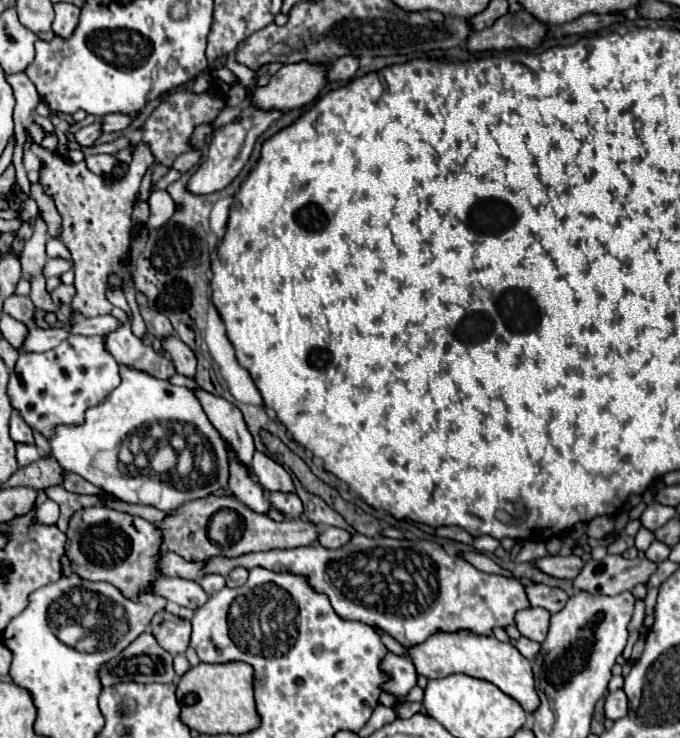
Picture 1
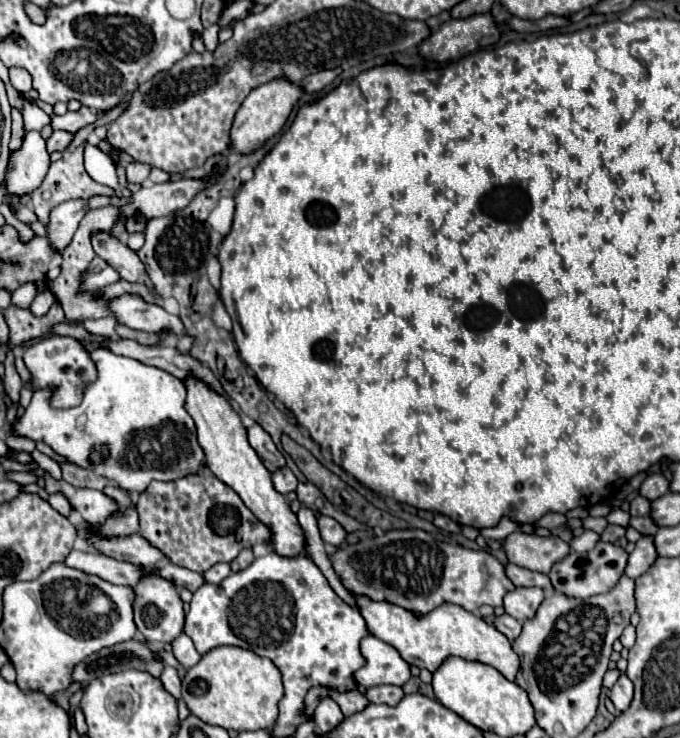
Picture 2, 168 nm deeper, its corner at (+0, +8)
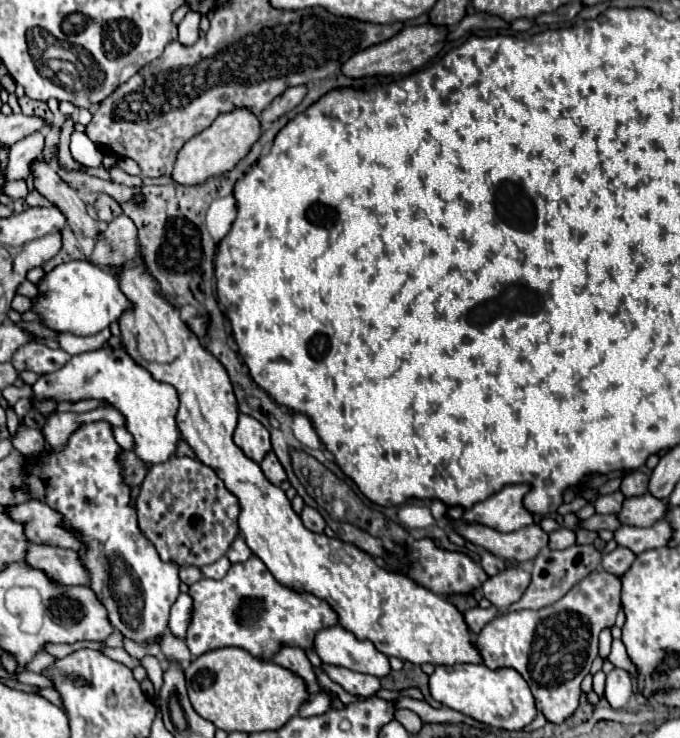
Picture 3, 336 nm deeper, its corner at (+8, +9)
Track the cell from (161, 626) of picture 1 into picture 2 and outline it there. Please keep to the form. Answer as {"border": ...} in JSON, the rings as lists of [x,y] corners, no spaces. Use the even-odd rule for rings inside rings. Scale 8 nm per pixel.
{"border":[[[143,575],[139,583],[133,587],[135,599],[133,599],[133,621],[137,623],[137,631],[147,641],[161,641],[171,643],[175,637],[183,633],[185,613],[183,613],[183,601],[177,593],[177,587],[169,579],[161,579],[161,575]]]}

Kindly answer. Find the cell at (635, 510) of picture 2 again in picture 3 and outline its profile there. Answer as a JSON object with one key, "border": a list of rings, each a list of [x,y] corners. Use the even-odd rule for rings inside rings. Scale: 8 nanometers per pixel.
{"border":[[[621,492],[601,496],[595,502],[595,510],[597,510],[597,514],[619,514],[623,508],[623,500],[625,500],[625,496]]]}

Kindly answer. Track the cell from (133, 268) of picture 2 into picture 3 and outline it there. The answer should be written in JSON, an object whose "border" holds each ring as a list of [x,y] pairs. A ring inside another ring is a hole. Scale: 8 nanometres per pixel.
{"border":[[[41,158],[39,162],[31,164],[31,172],[35,174],[35,188],[51,200],[55,206],[61,208],[61,212],[67,216],[67,224],[75,232],[77,238],[89,236],[91,240],[99,240],[101,228],[97,218],[91,216],[87,204],[77,196],[73,188],[69,188],[59,174]]]}

